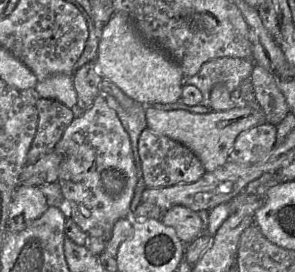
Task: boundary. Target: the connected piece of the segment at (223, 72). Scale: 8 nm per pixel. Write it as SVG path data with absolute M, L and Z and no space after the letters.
M220 57L202 65L197 74L189 78L187 85L192 85L198 88L203 95L201 105L210 107L210 95L215 84L223 83L231 92L234 101L240 98L239 86L247 78L251 78L254 62L249 59L235 58L235 57Z

